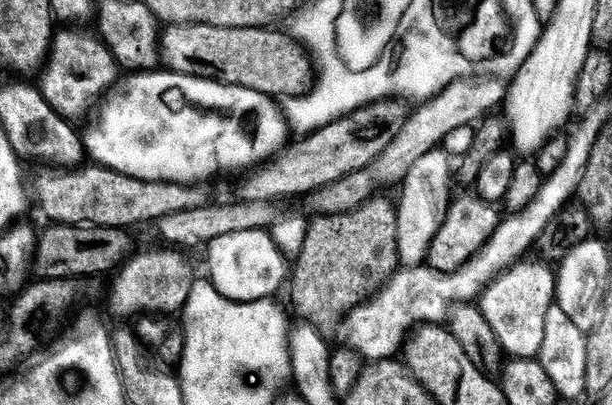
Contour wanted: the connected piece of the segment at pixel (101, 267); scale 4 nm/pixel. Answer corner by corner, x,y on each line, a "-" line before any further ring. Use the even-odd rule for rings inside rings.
91,225
49,226
36,245
32,269
39,280
75,280
117,270
133,252
127,230

